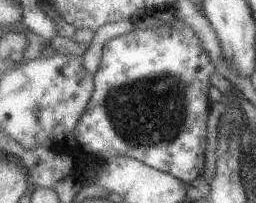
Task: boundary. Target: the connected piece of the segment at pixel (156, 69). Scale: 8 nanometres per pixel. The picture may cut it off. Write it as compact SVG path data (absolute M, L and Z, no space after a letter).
M177 20L173 25L163 24L159 27L133 29L125 34L118 33L103 44L99 67L94 73L94 91L91 93L90 101L87 103L79 122L75 123L75 141L81 149L91 157L109 159L115 156L127 156L136 159L153 169L168 173L179 179L183 184L190 183L203 172L203 159L205 153L206 120L210 109L210 101L207 97L209 90L209 75L219 73L219 69L210 62L210 59L200 46L199 37L193 33L189 25Z

